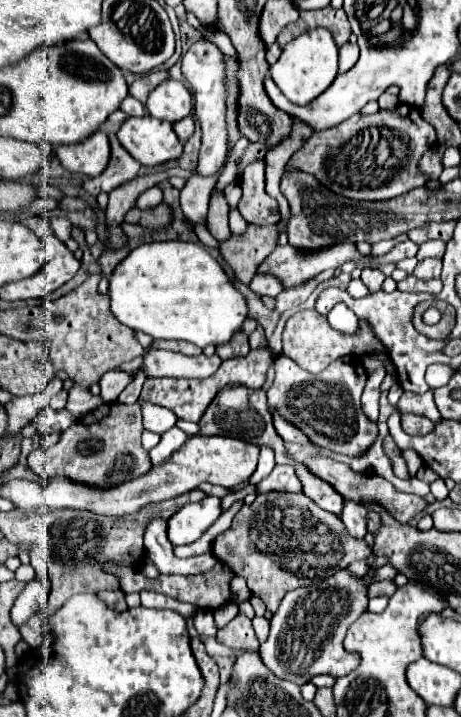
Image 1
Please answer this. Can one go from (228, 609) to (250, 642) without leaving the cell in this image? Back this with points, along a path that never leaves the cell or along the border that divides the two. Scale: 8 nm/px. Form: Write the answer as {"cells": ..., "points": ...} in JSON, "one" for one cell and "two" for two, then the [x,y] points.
{"cells":"two","points":[[217,629],[225,628],[239,613]]}

